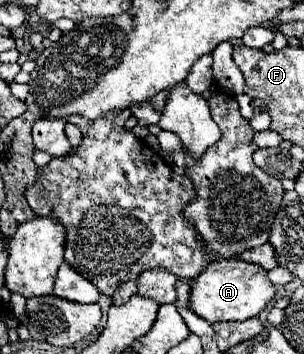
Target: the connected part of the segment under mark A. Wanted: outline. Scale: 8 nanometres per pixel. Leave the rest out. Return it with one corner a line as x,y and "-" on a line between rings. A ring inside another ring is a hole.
218,259
208,265
198,277
190,281
188,309
202,319
216,321
246,321
256,317
270,299
274,299
274,285
268,281
266,271
258,265
238,261
238,259

